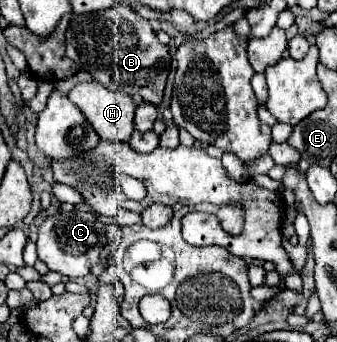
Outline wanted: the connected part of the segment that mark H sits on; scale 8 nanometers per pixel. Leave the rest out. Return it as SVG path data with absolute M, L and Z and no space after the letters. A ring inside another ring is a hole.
M81 82L69 92L69 100L73 100L73 104L77 104L77 108L83 112L83 116L91 122L91 126L103 140L121 142L121 140L131 138L131 134L135 130L135 126L133 126L135 104L133 104L131 96L127 96L123 92L113 92L99 82Z

